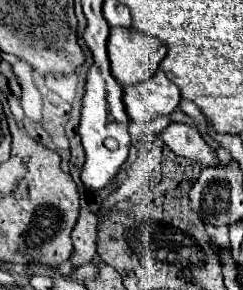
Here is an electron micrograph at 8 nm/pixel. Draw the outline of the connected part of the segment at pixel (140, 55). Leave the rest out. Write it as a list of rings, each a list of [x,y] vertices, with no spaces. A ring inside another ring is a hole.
[[[115,27],[107,39],[107,53],[111,73],[123,87],[129,87],[153,77],[167,49],[159,39],[139,33],[133,27]]]

